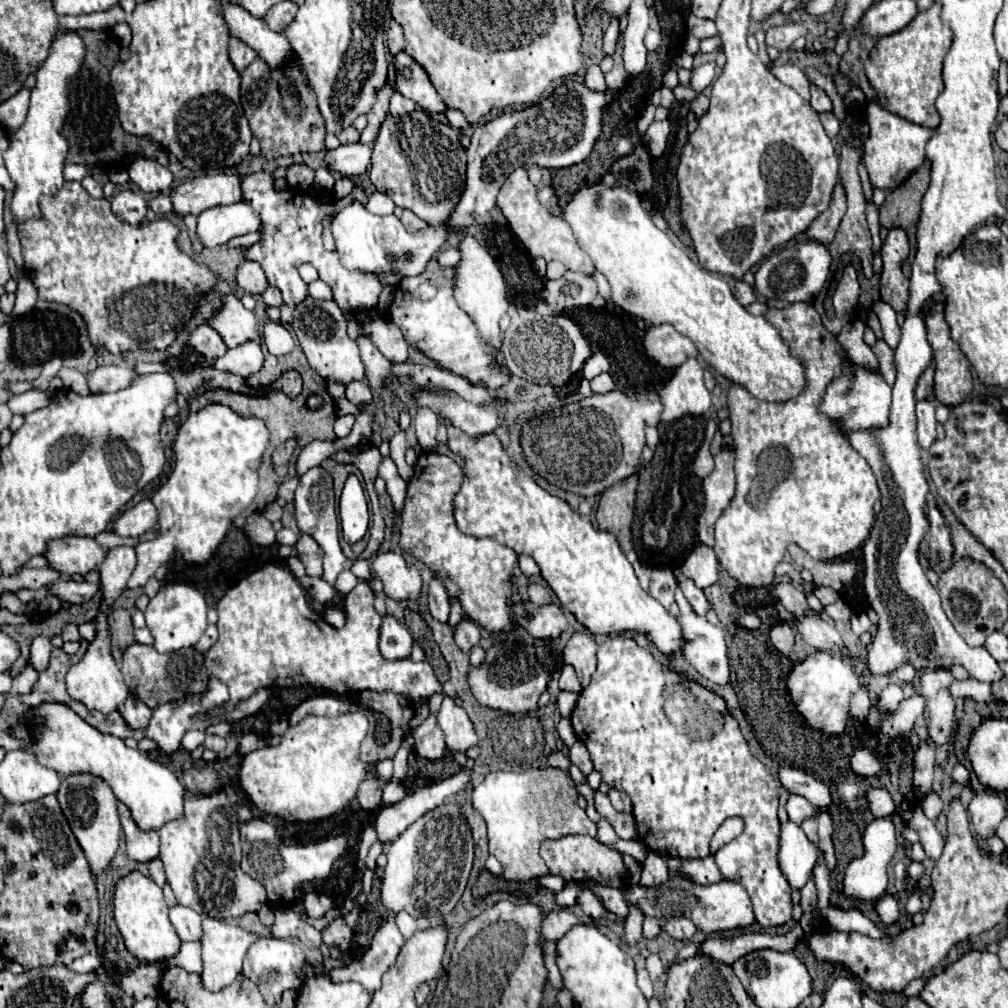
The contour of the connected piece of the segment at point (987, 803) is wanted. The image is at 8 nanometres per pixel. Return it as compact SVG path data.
M986 789L982 793L976 793L970 807L970 819L976 829L976 839L986 841L994 835L998 823L1006 817L1006 803L1004 797Z

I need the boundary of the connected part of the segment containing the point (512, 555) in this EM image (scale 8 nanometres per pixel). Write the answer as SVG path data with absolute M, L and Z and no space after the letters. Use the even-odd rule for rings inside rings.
M422 451L418 455L400 515L400 547L422 561L434 573L434 577L444 583L448 595L460 601L462 611L470 621L480 623L492 635L508 633L516 627L510 607L516 595L512 569L518 561L518 553L490 537L478 539L460 533L452 515L452 499L462 481L462 467L454 459L436 451Z

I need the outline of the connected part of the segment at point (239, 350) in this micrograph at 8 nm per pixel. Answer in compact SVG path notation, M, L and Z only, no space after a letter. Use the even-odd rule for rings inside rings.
M246 341L244 345L228 349L224 357L216 359L212 364L205 362L205 365L212 365L220 371L228 371L228 373L248 379L252 373L262 369L262 361L264 361L264 355L262 355L260 343Z

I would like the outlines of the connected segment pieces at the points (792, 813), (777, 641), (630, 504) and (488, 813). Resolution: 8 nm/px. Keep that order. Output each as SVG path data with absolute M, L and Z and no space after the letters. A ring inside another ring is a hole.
M790 795L788 803L786 803L786 811L788 811L788 817L790 817L796 825L802 825L802 821L816 817L816 807L814 807L812 803L808 803L808 801L806 801L804 797L800 797L800 795Z
M788 623L774 625L770 629L770 641L782 655L790 655L790 651L794 649L794 631L792 631L792 627Z
M632 475L610 489L606 489L600 495L598 511L596 511L596 521L600 531L612 533L620 549L628 553L632 549L632 537L630 537L630 525L634 517L634 499L636 499L636 485L638 477Z
M544 767L544 769L528 769L524 773L504 773L504 771L496 771L496 773L488 773L486 779L474 787L472 793L472 807L476 813L482 815L482 819L488 825L488 839L490 839L490 853L494 857L498 857L498 861L502 863L502 877L510 879L510 881L528 881L528 879L538 879L548 875L548 867L542 861L542 857L538 855L538 847L544 839L560 839L564 835L590 835L596 837L596 823L590 821L590 817L586 815L584 809L578 807L578 791L576 791L576 783L572 781L572 777L562 771L562 769L554 769L554 767Z

